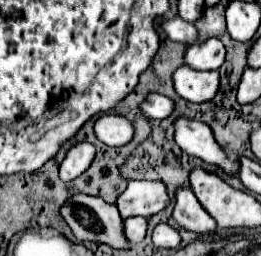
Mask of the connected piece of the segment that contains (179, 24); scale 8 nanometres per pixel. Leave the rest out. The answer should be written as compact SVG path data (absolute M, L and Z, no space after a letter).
M181 18L161 20L161 28L163 28L163 32L167 34L169 40L175 40L175 42L195 42L197 40L195 26L181 20Z

